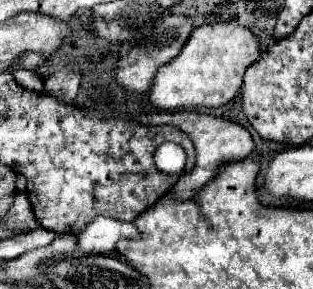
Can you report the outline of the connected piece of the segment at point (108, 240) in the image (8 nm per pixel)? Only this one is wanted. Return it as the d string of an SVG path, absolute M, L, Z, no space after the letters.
M105 216L95 218L77 234L79 248L91 254L111 254L121 238L139 238L139 232L131 222L119 222Z

